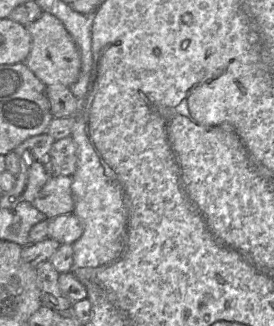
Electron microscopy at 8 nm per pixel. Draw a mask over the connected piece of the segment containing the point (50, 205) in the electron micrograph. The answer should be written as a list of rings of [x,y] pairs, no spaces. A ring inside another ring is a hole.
[[[53,175],[31,204],[48,219],[73,213],[74,200],[71,186],[71,176]]]

